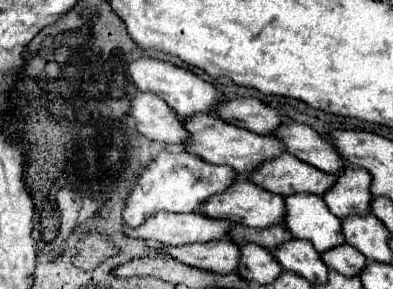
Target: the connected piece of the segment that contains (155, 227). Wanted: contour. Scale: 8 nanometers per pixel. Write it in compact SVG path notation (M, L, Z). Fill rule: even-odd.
M160 211L146 219L140 227L132 229L124 225L124 235L132 239L144 239L148 243L162 245L188 245L198 241L224 239L228 223L220 219L206 219L202 213L166 213Z

